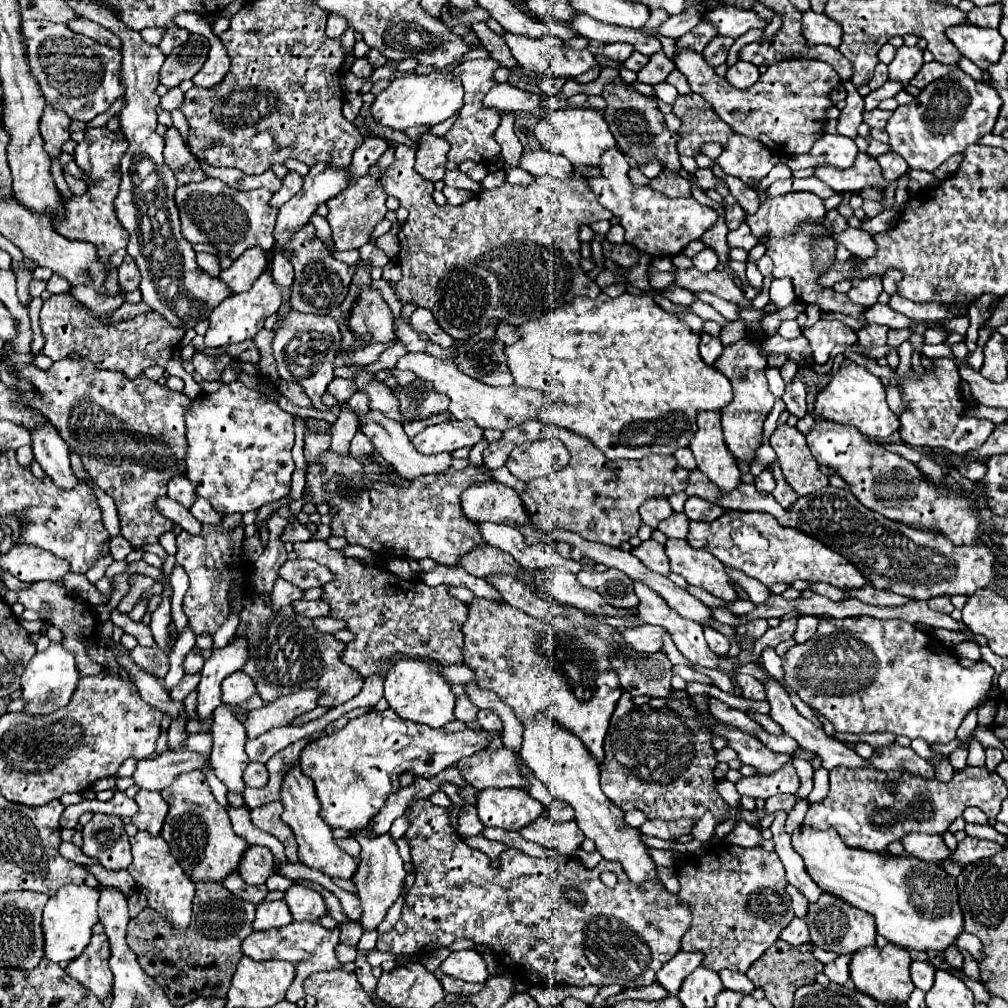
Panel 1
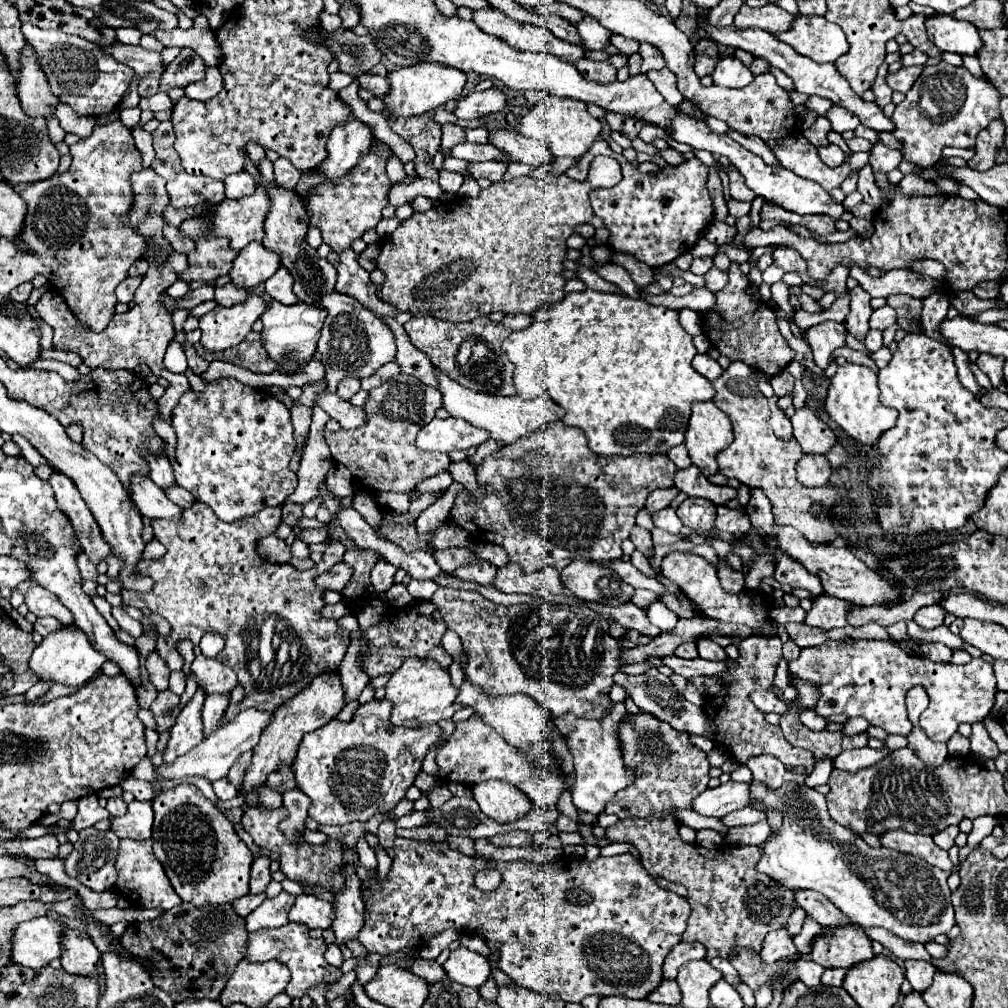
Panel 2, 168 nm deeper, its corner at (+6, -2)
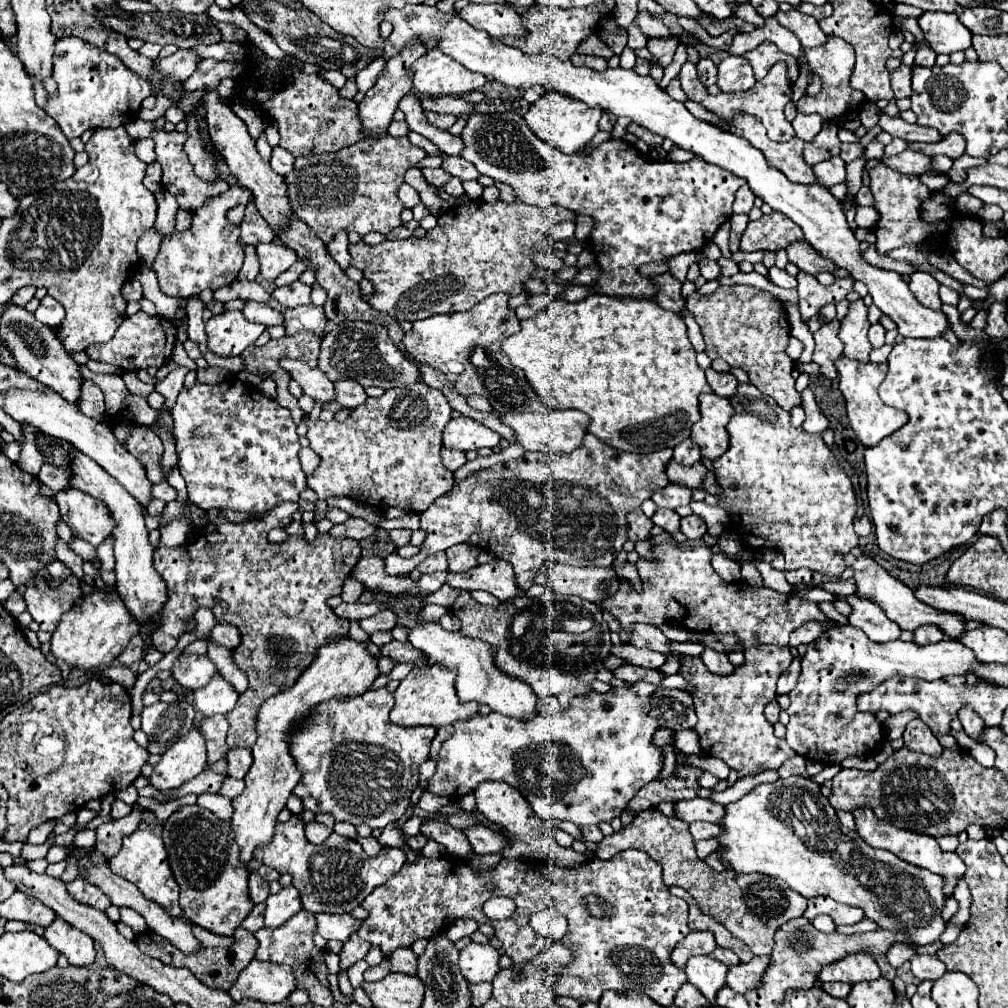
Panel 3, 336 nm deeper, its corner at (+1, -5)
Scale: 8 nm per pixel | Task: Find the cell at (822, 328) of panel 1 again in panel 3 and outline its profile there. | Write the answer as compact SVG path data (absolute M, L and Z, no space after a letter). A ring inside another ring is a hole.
M834 319L826 325L822 325L816 333L814 333L814 341L816 341L816 349L814 349L814 363L820 365L820 371L828 377L828 379L836 379L836 367L834 361L842 355L844 351L844 343L838 337L840 331L840 321Z

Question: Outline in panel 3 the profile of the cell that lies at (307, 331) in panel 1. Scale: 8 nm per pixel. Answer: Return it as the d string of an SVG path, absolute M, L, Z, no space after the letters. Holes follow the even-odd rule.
M310 303L310 305L294 307L294 309L282 309L282 317L284 317L286 335L296 335L302 331L310 331L314 335L324 335L326 315L324 315L322 307L316 307Z

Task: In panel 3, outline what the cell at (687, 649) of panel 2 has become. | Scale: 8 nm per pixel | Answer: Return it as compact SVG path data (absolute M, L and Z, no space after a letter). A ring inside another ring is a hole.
M672 653L672 655L668 655L666 663L662 665L662 671L664 671L664 673L668 673L668 675L674 675L674 673L678 673L684 657L686 657L686 655L674 655L674 653Z

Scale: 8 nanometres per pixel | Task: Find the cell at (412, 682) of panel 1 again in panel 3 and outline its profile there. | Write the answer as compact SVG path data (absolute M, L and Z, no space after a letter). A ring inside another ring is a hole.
M430 665L424 669L412 669L404 681L400 681L394 691L394 707L390 711L390 721L404 727L416 725L452 725L458 719L470 719L478 711L478 703L460 703L454 689L454 671L448 671L438 665Z

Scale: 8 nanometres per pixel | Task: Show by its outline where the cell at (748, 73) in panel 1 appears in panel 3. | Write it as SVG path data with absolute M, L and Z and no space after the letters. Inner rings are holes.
M728 55L718 65L718 87L722 91L742 91L754 87L756 79L752 73L750 63L746 63L744 57Z

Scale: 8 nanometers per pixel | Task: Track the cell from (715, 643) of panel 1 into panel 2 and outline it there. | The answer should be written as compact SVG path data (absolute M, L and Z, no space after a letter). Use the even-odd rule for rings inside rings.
M701 638L701 640L697 640L697 652L699 652L699 656L705 658L705 660L727 660L725 650L723 650L717 642L713 642L711 638Z

